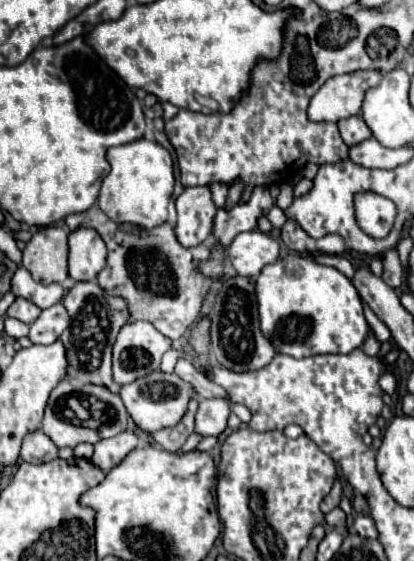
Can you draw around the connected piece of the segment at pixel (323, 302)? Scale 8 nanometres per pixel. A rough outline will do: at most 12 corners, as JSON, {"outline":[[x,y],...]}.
{"outline":[[287,255],[255,281],[261,333],[303,359],[369,325],[351,281]]}

